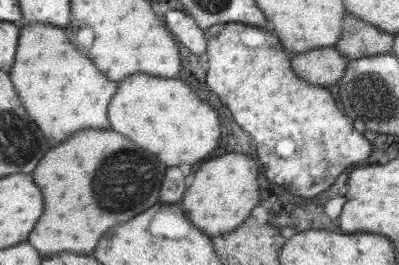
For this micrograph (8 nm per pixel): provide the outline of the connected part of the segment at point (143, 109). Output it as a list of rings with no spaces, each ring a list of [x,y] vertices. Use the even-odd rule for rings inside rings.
[[[136,73],[120,81],[108,105],[108,121],[112,131],[150,151],[164,165],[198,165],[218,145],[220,133],[218,115],[202,103],[188,85],[176,79],[156,79]]]

